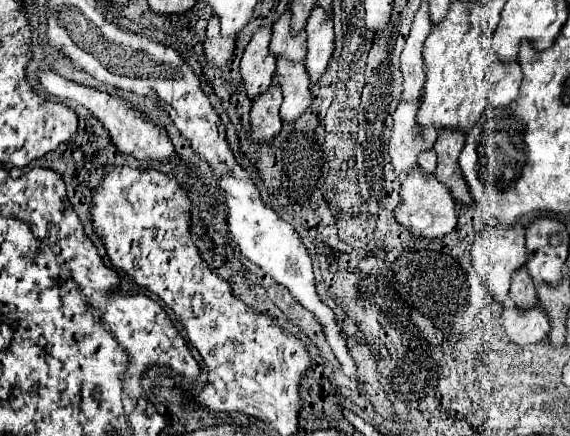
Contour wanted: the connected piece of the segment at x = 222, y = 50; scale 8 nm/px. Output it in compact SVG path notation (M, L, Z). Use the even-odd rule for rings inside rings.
M213 16L207 24L207 36L203 42L203 54L207 58L207 64L211 68L223 68L233 56L233 48L235 48L235 38L223 40L223 36L219 34L217 16Z

